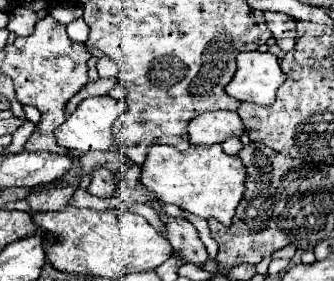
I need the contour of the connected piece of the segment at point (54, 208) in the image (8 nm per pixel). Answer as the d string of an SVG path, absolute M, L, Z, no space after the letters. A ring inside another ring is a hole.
M74 158L72 172L68 172L62 178L62 180L68 180L68 186L50 188L50 190L42 190L42 192L32 192L26 198L26 202L30 204L30 212L34 214L34 212L58 212L58 210L62 210L70 202L70 198L72 198L72 194L76 190L78 172L80 172L80 162L78 162L78 158Z

